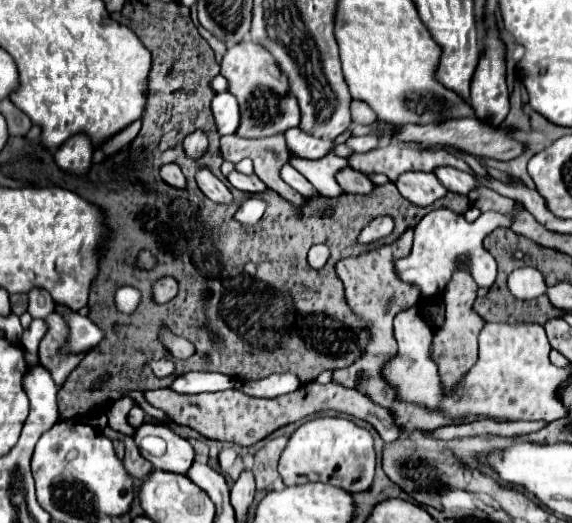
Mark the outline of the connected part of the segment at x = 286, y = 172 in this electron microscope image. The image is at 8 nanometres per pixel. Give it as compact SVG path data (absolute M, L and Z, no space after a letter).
M286 163L282 169L280 169L280 177L292 187L292 189L296 189L298 193L302 193L304 197L318 197L320 193L316 191L316 187L302 175L302 173L298 173L290 163Z

